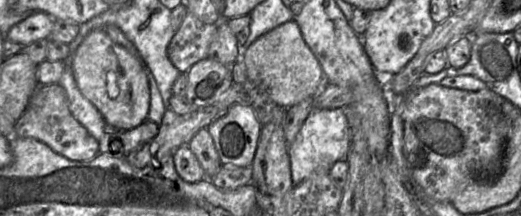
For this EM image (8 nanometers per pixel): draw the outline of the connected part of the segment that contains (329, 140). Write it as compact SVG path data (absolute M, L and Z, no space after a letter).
M313 107L302 128L297 134L295 140L288 147L291 178L294 186L300 184L318 167L326 167L327 169L331 169L336 162L342 159L346 159L346 156L350 149L350 145L351 132L344 108L320 109L317 107Z

